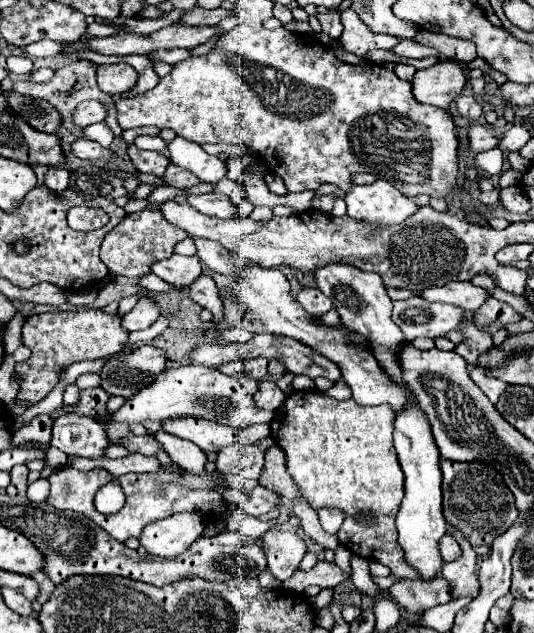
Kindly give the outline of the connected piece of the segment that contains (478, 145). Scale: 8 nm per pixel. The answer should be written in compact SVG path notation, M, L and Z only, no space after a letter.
M471 124L469 128L469 148L473 152L483 152L483 150L491 150L497 146L497 138L493 136L491 128L485 128L481 124Z

